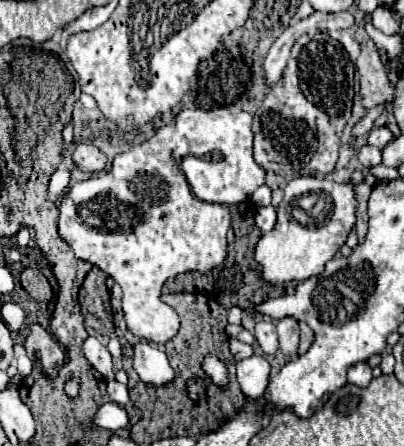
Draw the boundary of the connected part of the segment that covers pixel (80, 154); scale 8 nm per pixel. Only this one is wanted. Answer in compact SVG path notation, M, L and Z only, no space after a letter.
M78 143L72 151L72 161L84 171L100 171L106 165L106 155L96 149L92 143Z

